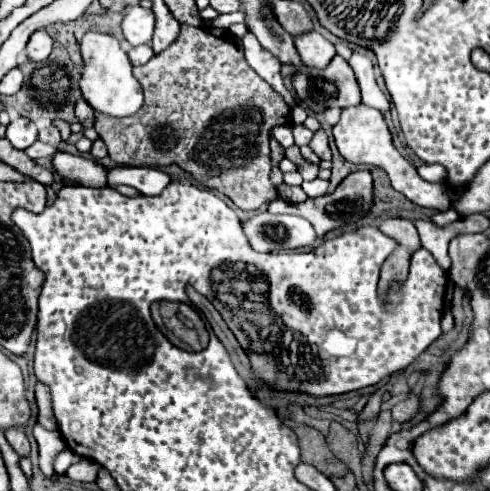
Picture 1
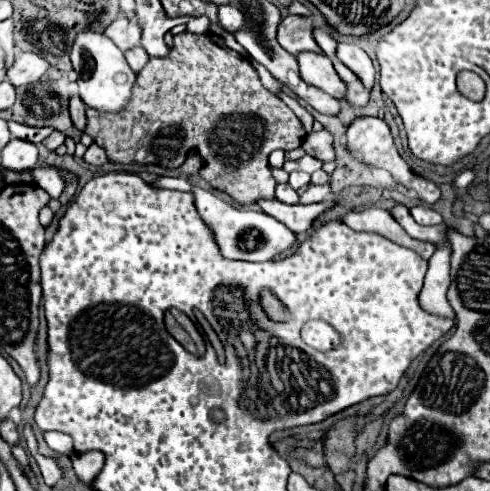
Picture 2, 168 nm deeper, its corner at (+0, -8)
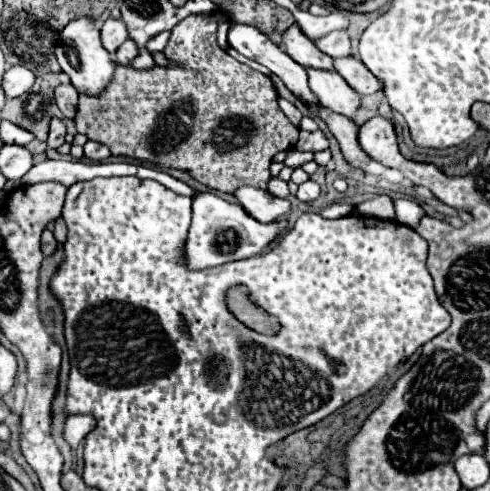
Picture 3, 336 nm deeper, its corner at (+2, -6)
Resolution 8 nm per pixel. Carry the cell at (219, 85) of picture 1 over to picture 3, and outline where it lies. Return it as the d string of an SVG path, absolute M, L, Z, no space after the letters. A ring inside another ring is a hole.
M189 16L185 18L183 22L177 24L177 28L171 30L171 38L169 38L169 44L165 46L165 56L169 58L171 66L153 66L149 70L133 70L129 76L131 84L129 88L123 90L121 86L121 74L119 74L119 68L117 68L117 74L113 78L113 82L109 84L109 90L105 90L105 94L99 94L99 98L93 98L93 96L85 96L85 94L79 94L79 110L77 110L77 118L75 118L75 126L77 126L77 132L79 134L85 134L89 140L95 140L95 142L101 142L105 146L109 146L111 154L113 156L127 156L127 158L135 158L135 160L143 160L143 162L151 162L155 166L161 166L161 168L179 168L179 170L187 170L193 178L197 178L201 184L209 186L211 190L221 190L221 192L235 192L237 188L241 186L253 186L253 188L261 188L261 190L267 190L267 182L271 178L269 174L269 166L271 166L271 160L277 152L281 150L293 150L297 140L299 140L299 128L295 124L291 124L291 120L283 114L283 110L279 108L277 104L277 90L273 86L273 82L257 72L257 70L251 70L249 66L241 64L239 60L235 60L233 56L229 56L223 48L219 48L217 44L217 22L213 16L205 16L205 18L195 18L195 16Z

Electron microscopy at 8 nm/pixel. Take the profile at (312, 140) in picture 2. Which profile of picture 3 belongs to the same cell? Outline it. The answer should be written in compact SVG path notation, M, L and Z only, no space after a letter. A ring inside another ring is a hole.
M301 130L301 138L295 148L301 152L321 152L321 150L329 148L329 140L321 130L317 130L317 132Z

